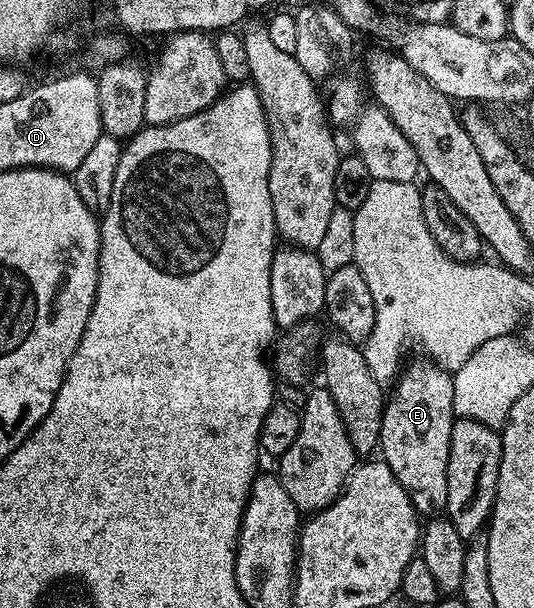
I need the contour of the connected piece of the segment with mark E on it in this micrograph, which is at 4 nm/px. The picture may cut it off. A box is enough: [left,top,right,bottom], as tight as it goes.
[379,357,454,517]

